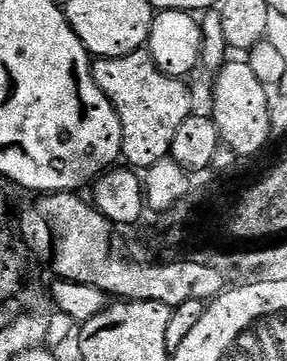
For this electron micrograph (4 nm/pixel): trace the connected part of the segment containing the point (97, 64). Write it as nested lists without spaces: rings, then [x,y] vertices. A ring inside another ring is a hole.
[[[144,49],[113,59],[97,58],[92,64],[92,76],[120,118],[124,146],[122,155],[125,160],[128,158],[127,166],[147,169],[169,158],[174,133],[178,133],[182,121],[186,121],[194,111],[187,82],[171,79],[162,73]]]

